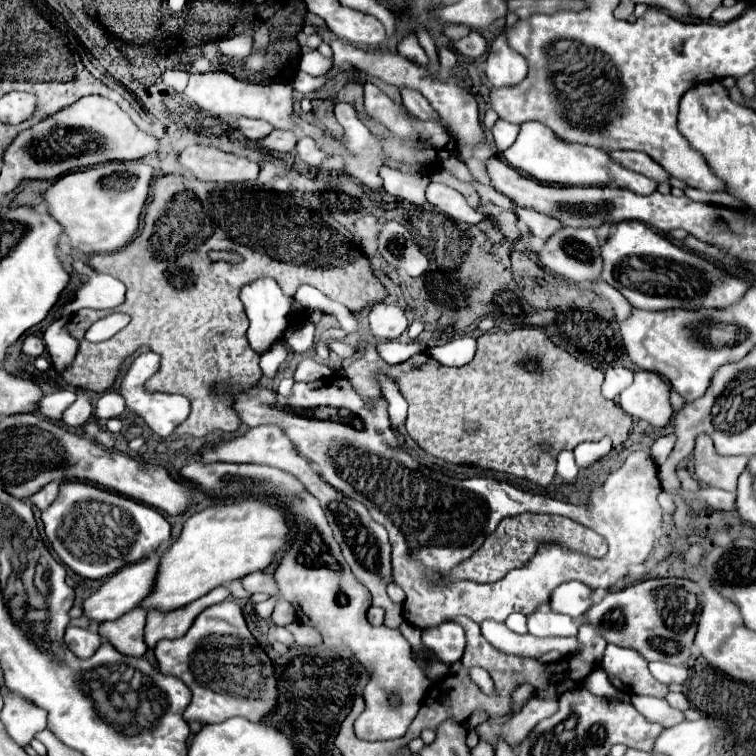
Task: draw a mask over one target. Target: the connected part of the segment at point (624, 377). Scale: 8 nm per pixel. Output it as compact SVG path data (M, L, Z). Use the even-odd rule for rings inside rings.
M612 366L606 370L606 380L604 380L604 386L602 386L602 394L610 400L616 400L620 396L620 392L624 388L630 386L632 382L632 370L624 368L624 366Z

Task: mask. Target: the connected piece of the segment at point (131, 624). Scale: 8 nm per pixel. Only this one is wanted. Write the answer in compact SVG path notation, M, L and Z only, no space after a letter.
M134 608L126 612L122 618L112 622L102 622L98 626L98 634L116 646L122 654L142 656L148 646L144 642L144 626L146 626L146 610Z

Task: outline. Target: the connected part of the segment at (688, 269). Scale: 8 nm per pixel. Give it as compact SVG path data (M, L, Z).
M638 220L616 224L614 234L602 242L604 270L602 278L634 306L642 310L668 310L668 308L708 308L718 310L732 306L754 286L752 278L738 278L714 266L692 250L678 248L664 234L654 232Z

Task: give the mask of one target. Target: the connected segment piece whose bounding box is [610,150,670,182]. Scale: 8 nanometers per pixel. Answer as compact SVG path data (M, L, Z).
M610 152L610 156L614 160L618 160L622 166L634 170L634 172L640 172L640 174L646 174L648 178L654 178L656 182L668 182L670 180L670 174L664 172L664 168L654 162L650 156L646 156L644 152Z

